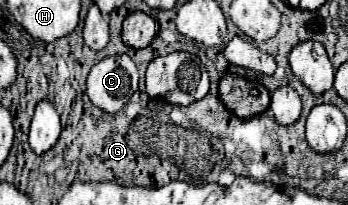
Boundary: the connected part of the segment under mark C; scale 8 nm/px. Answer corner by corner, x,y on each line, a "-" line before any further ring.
128,54
108,56
92,66
86,94
104,112
118,112
138,90
138,70

